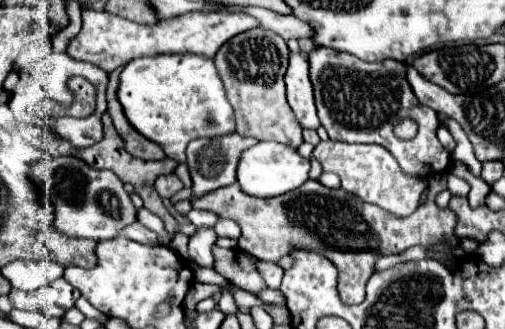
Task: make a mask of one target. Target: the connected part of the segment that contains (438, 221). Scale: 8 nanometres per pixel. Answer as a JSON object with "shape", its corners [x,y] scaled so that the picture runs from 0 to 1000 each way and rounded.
{"shape":[[[885,526],[853,532],[850,593],[842,617],[830,623],[826,641],[810,660],[770,653],[770,641],[750,635],[747,623],[723,617],[679,574],[648,574],[620,544],[541,605],[493,599],[473,574],[469,556],[461,556],[430,581],[418,581],[414,593],[402,593],[398,623],[390,629],[414,635],[434,660],[469,672],[481,702],[481,714],[473,720],[473,751],[509,787],[545,799],[560,775],[568,775],[576,751],[612,751],[640,769],[671,818],[667,878],[675,915],[687,927],[703,927],[723,909],[723,866],[739,836],[747,781],[786,775],[818,745],[853,745],[865,739],[869,726],[889,726],[897,739],[905,787],[925,781],[925,769],[909,751],[909,726],[897,708],[905,684],[901,647],[889,635],[869,635],[861,623],[861,593],[877,574],[885,574]]]}

